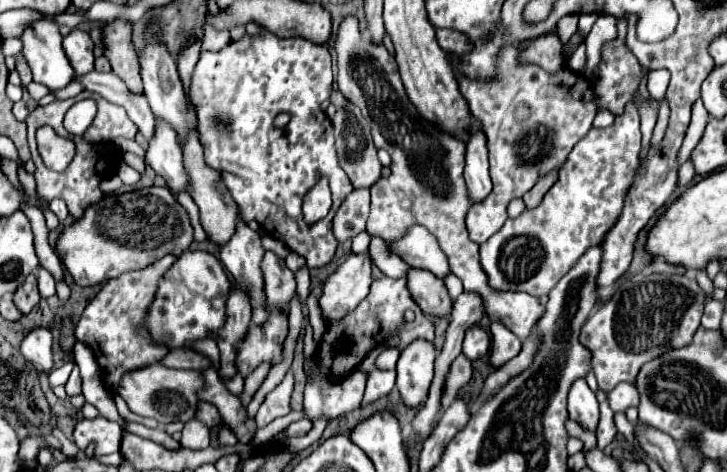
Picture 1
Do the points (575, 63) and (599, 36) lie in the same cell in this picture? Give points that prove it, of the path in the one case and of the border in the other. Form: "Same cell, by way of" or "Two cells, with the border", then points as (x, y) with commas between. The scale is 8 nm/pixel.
Two cells, with the border (582, 72), (586, 68), (587, 63), (586, 44), (584, 42)

